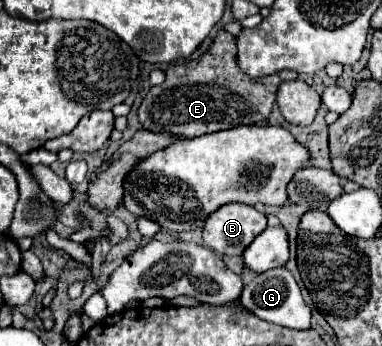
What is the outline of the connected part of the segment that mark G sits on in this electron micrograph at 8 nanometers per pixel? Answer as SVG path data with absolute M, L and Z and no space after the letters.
M286 266L272 268L268 272L258 274L250 284L246 284L242 288L240 302L244 308L248 308L252 314L256 314L258 318L262 318L266 322L280 324L286 328L296 328L296 330L310 328L310 308L306 306L302 292L300 292L300 286L296 284L292 272Z

